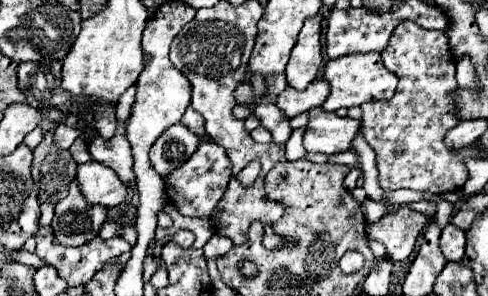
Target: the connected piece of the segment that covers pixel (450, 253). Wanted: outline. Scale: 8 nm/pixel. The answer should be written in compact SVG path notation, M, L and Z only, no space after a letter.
M449 223L441 233L441 251L447 261L461 261L465 253L465 231Z

